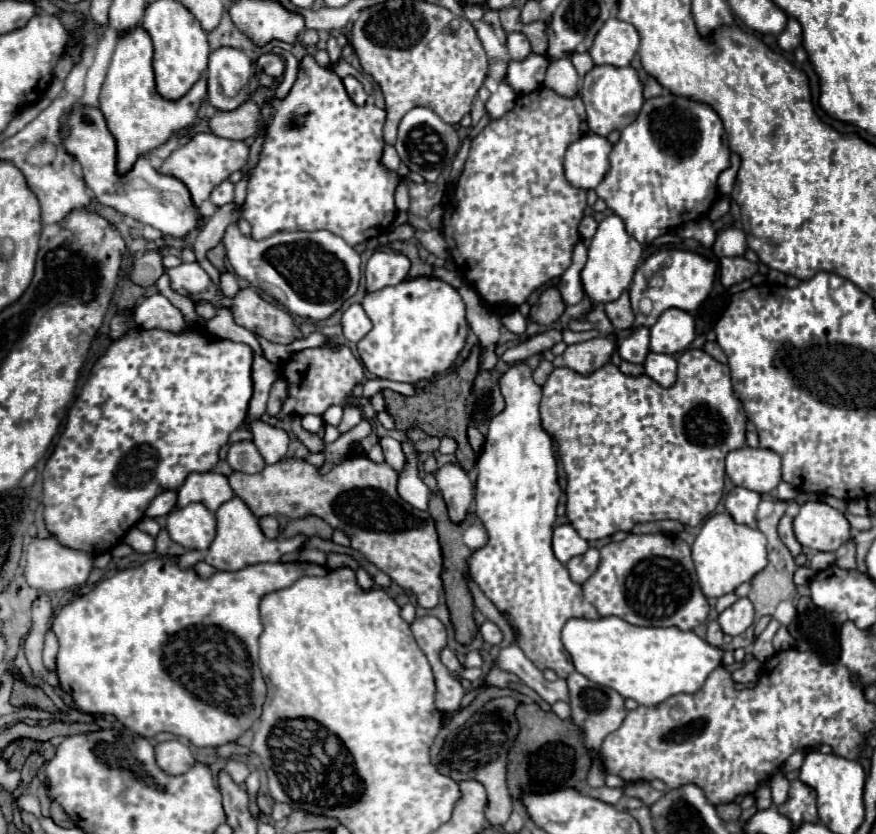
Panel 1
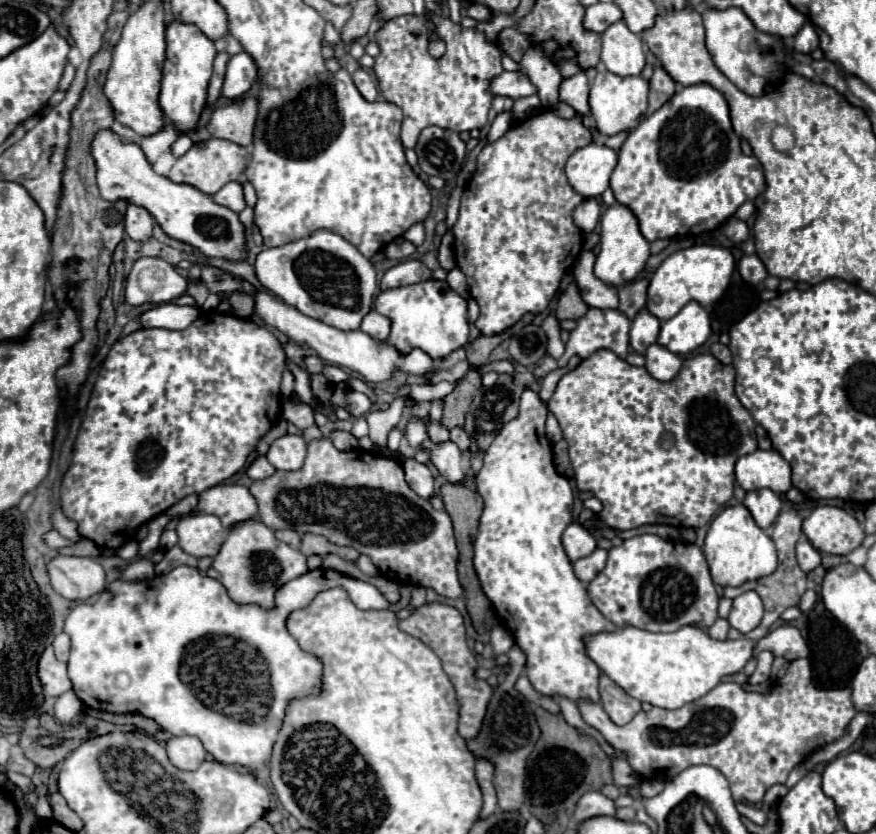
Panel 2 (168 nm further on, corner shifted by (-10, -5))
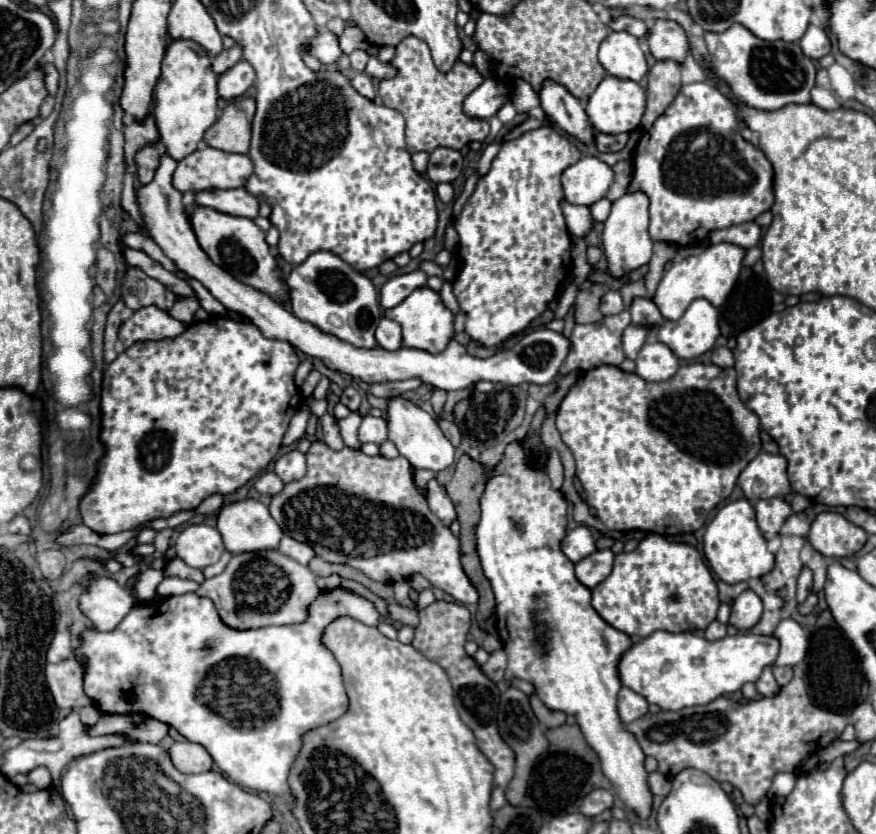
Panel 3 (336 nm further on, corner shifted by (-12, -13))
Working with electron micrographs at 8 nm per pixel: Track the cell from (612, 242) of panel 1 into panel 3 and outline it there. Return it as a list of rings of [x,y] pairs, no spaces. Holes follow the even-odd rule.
[[[641,190],[635,192],[627,192],[623,194],[619,200],[613,202],[611,214],[605,220],[605,228],[603,228],[603,248],[605,248],[605,256],[609,260],[609,274],[613,278],[621,278],[623,274],[649,264],[651,252],[653,252],[653,242],[649,238],[647,232],[649,226],[649,198],[647,194],[641,194]]]

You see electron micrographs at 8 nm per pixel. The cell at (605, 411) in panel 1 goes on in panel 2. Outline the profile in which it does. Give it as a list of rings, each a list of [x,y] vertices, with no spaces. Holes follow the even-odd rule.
[[[599,350],[593,356],[581,360],[581,364],[577,368],[573,368],[571,372],[567,372],[559,384],[555,394],[549,400],[549,410],[555,414],[561,430],[563,430],[563,438],[569,444],[569,458],[575,470],[575,482],[577,488],[581,492],[591,492],[595,498],[601,500],[603,510],[593,516],[591,520],[585,522],[585,528],[599,540],[601,536],[601,528],[605,526],[609,530],[631,530],[631,528],[639,528],[645,524],[669,524],[669,526],[679,526],[679,528],[699,528],[709,524],[709,520],[715,516],[715,512],[727,504],[733,496],[733,484],[735,484],[735,462],[757,450],[757,438],[755,438],[755,420],[751,418],[751,414],[743,408],[743,404],[739,402],[739,398],[735,396],[735,368],[733,366],[725,366],[721,364],[715,356],[711,354],[695,354],[691,358],[685,358],[683,368],[679,372],[679,376],[671,382],[659,382],[655,380],[645,368],[635,368],[631,364],[627,364],[625,360],[621,360],[619,356],[615,356],[611,350]]]

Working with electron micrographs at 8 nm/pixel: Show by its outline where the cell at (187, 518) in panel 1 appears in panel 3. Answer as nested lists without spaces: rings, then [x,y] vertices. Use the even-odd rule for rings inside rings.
[[[197,524],[197,526],[187,526],[177,536],[175,552],[185,564],[201,570],[209,564],[215,564],[225,552],[225,546],[217,528],[211,528],[207,524]]]

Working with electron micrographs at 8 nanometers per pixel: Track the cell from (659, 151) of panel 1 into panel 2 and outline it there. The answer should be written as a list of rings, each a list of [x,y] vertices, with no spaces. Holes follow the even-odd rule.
[[[709,84],[679,88],[655,114],[643,118],[641,124],[629,132],[611,174],[611,190],[615,200],[635,214],[639,230],[647,242],[687,234],[707,234],[731,218],[743,202],[755,200],[763,188],[765,178],[759,160],[741,152],[739,136],[731,128],[729,106],[723,94]]]

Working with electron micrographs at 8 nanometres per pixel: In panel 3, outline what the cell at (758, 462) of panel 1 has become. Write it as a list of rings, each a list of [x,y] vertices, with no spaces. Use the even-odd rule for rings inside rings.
[[[759,452],[739,476],[739,486],[747,500],[787,496],[791,492],[787,480],[787,460],[781,454]]]

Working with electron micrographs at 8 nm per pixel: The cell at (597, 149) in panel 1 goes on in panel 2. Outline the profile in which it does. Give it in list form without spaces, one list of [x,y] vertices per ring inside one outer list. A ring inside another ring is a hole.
[[[587,144],[579,148],[565,166],[569,184],[583,196],[595,198],[609,188],[611,172],[617,164],[617,152],[603,144]]]

